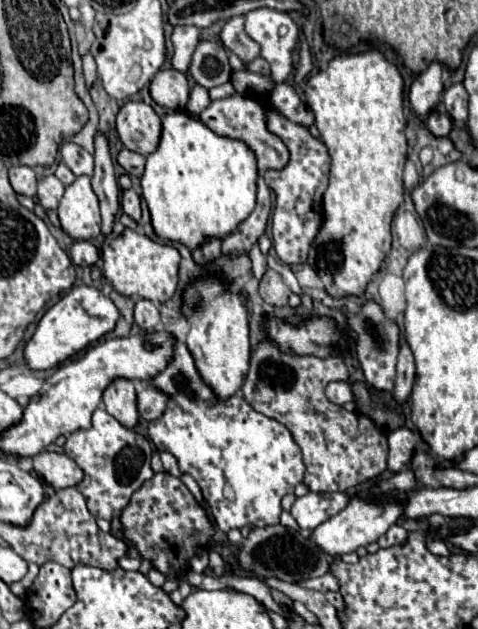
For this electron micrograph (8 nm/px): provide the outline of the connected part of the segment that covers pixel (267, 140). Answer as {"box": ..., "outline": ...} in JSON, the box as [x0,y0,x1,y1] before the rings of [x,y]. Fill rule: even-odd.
{"box":[198,95,288,173],"outline":[[[232,95],[220,101],[212,101],[200,115],[198,119],[212,129],[216,135],[222,137],[230,137],[230,139],[240,139],[244,141],[256,155],[258,161],[258,169],[264,173],[268,169],[282,169],[288,163],[288,149],[286,145],[280,141],[280,137],[272,135],[266,129],[266,121],[264,121],[264,109],[260,107],[258,101],[244,97],[244,95]]]}

